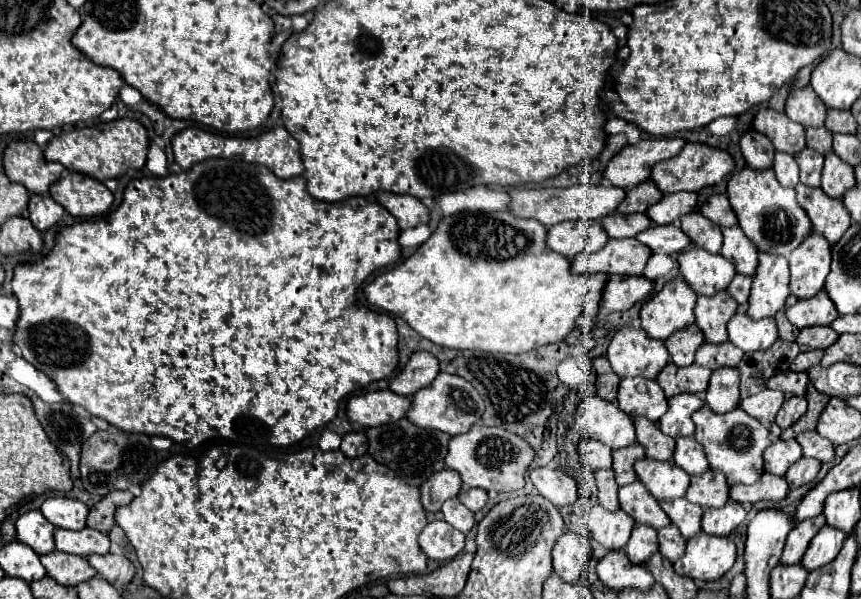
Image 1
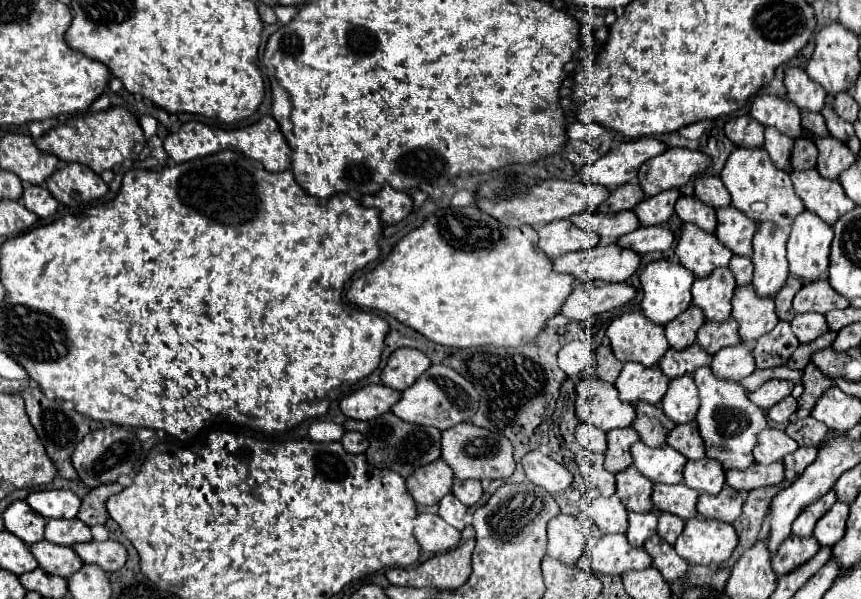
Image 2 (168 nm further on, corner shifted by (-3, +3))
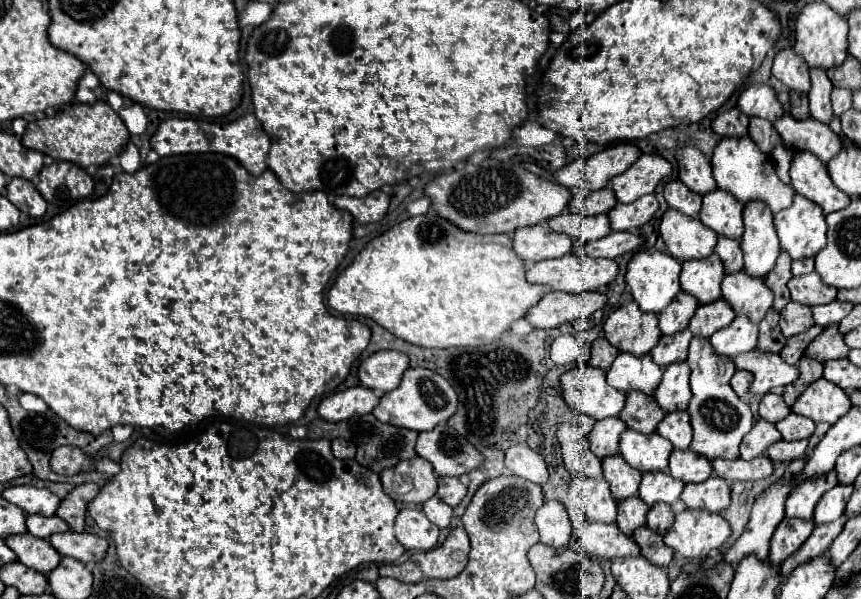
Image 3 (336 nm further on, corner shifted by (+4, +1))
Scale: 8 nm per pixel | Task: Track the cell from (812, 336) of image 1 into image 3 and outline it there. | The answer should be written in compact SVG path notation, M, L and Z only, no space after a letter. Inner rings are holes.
M789 302L783 310L781 310L781 320L779 320L781 332L785 338L795 336L799 332L805 332L813 326L813 316L811 316L811 308L805 304L797 304L797 302Z

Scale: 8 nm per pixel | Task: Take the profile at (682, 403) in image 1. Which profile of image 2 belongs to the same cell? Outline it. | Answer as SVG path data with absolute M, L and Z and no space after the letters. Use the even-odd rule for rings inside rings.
M690 374L670 380L668 392L662 400L662 410L674 424L684 424L684 422L696 420L698 404L700 404L698 390L696 390L694 378Z

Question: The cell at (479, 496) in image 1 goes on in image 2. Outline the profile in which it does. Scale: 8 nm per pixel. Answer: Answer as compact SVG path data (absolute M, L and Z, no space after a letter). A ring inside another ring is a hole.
M454 480L452 492L466 506L474 506L482 498L482 494L484 494L484 490L482 490L482 486L480 486L478 480L468 480L468 482Z

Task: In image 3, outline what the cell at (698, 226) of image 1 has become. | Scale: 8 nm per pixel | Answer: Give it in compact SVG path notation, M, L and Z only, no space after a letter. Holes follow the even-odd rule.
M681 180L665 182L665 200L671 208L685 212L687 216L697 216L701 210L701 194L685 188Z

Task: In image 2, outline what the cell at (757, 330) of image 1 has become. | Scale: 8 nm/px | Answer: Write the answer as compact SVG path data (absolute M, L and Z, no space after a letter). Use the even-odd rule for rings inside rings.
M740 286L732 298L732 318L738 322L738 334L744 342L756 342L776 324L772 298L758 298L752 286Z

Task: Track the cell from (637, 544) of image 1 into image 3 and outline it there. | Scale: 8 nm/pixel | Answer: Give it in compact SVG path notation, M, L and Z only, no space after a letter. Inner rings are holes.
M629 496L629 500L619 500L617 502L617 526L621 532L627 536L633 534L635 528L645 526L649 506L641 504L639 496Z

